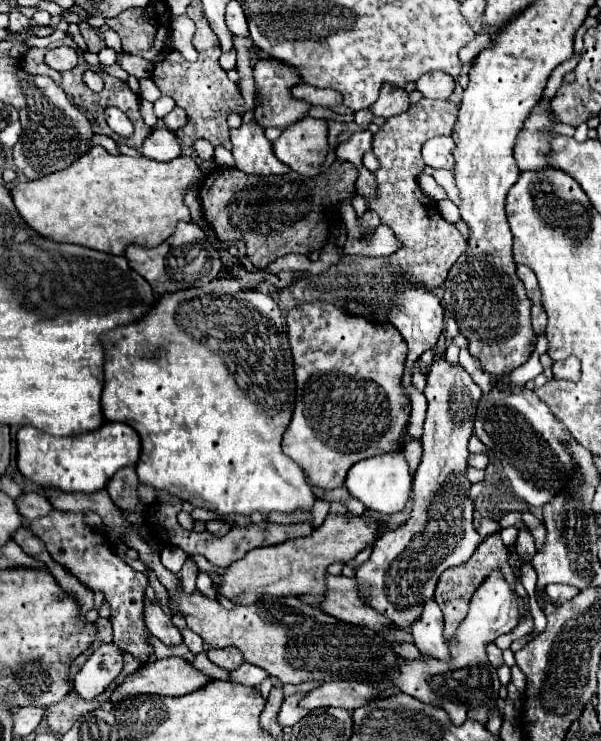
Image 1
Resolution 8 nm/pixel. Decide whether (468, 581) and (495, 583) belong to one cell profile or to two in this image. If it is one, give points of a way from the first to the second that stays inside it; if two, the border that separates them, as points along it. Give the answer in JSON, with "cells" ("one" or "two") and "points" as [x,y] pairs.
{"cells":"two","points":[[469,609],[469,603],[474,592],[491,574],[491,571],[495,569],[501,570],[501,573],[504,573],[507,583],[514,589]]}

